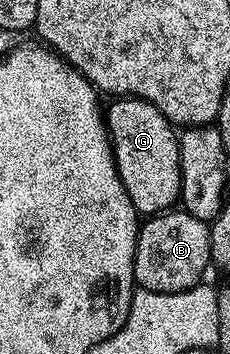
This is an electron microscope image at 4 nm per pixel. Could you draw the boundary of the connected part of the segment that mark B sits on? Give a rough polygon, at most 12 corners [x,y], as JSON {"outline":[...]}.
{"outline":[[182,210],[139,225],[139,288],[180,292],[211,264],[208,221]]}

